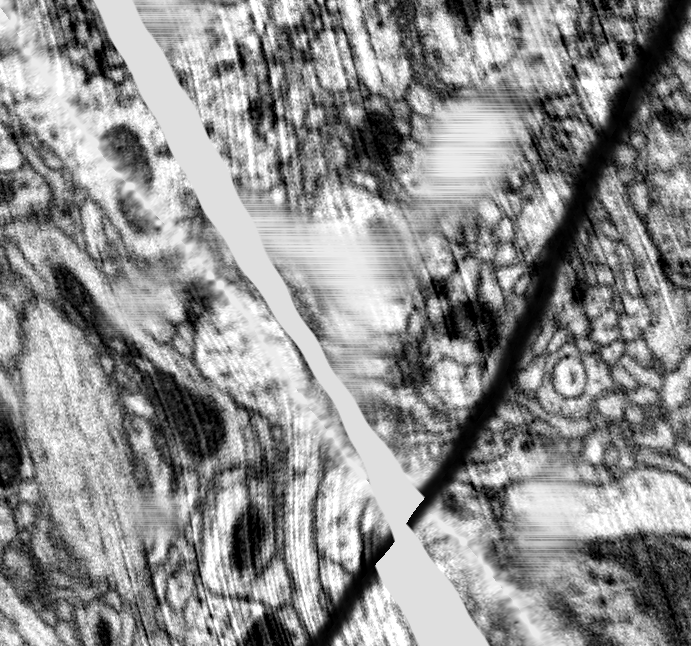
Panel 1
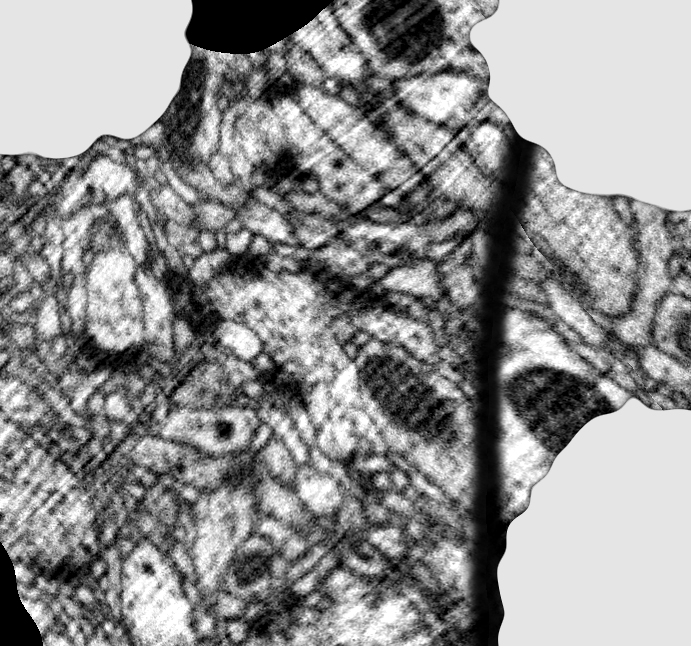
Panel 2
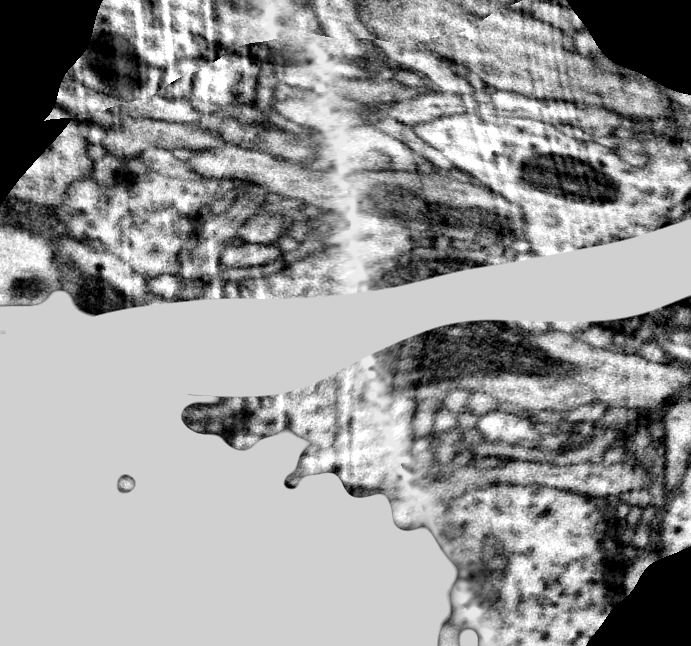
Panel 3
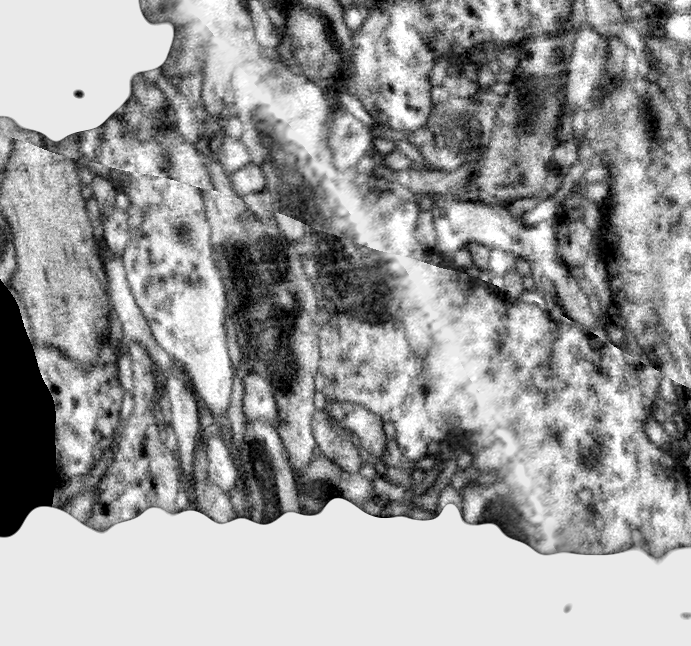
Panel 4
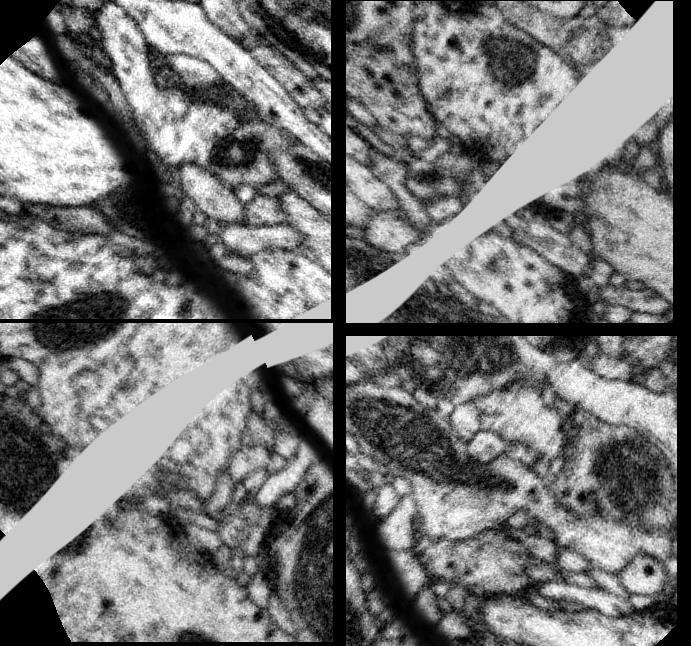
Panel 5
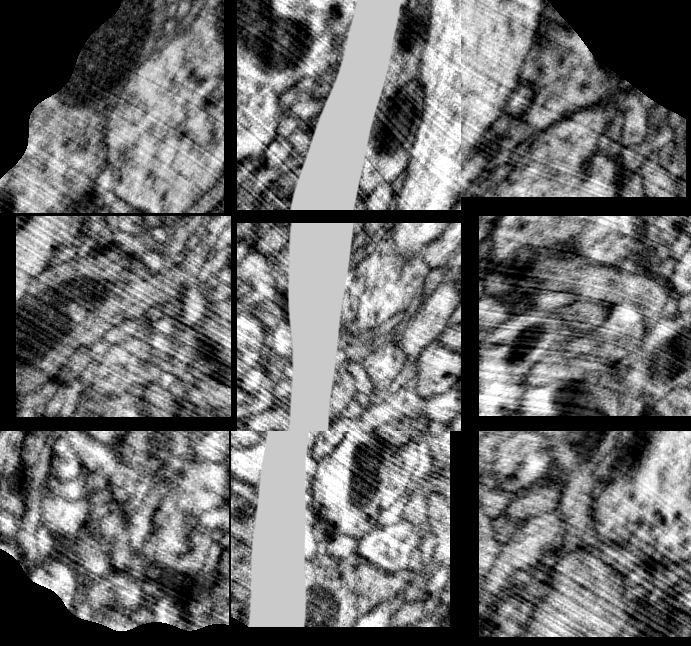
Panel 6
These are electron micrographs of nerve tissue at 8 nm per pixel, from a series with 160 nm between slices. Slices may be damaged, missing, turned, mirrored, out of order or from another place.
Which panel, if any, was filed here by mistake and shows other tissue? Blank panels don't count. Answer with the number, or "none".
none

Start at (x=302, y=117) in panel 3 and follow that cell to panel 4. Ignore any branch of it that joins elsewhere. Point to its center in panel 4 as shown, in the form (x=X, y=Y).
(x=222, y=470)

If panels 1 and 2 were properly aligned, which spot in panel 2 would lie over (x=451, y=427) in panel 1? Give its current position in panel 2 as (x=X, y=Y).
(x=271, y=261)

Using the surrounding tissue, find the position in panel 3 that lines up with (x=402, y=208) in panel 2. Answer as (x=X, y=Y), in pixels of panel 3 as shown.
(x=257, y=191)

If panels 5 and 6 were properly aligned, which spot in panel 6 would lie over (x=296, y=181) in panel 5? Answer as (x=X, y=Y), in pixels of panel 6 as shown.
(x=519, y=310)

